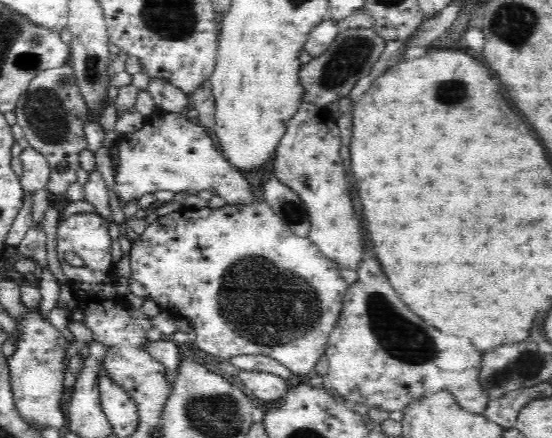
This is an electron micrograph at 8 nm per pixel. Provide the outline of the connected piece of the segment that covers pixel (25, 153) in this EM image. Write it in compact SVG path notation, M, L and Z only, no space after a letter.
M23 143L17 148L16 154L24 165L21 187L26 194L35 194L45 188L50 168L46 158L34 148Z

